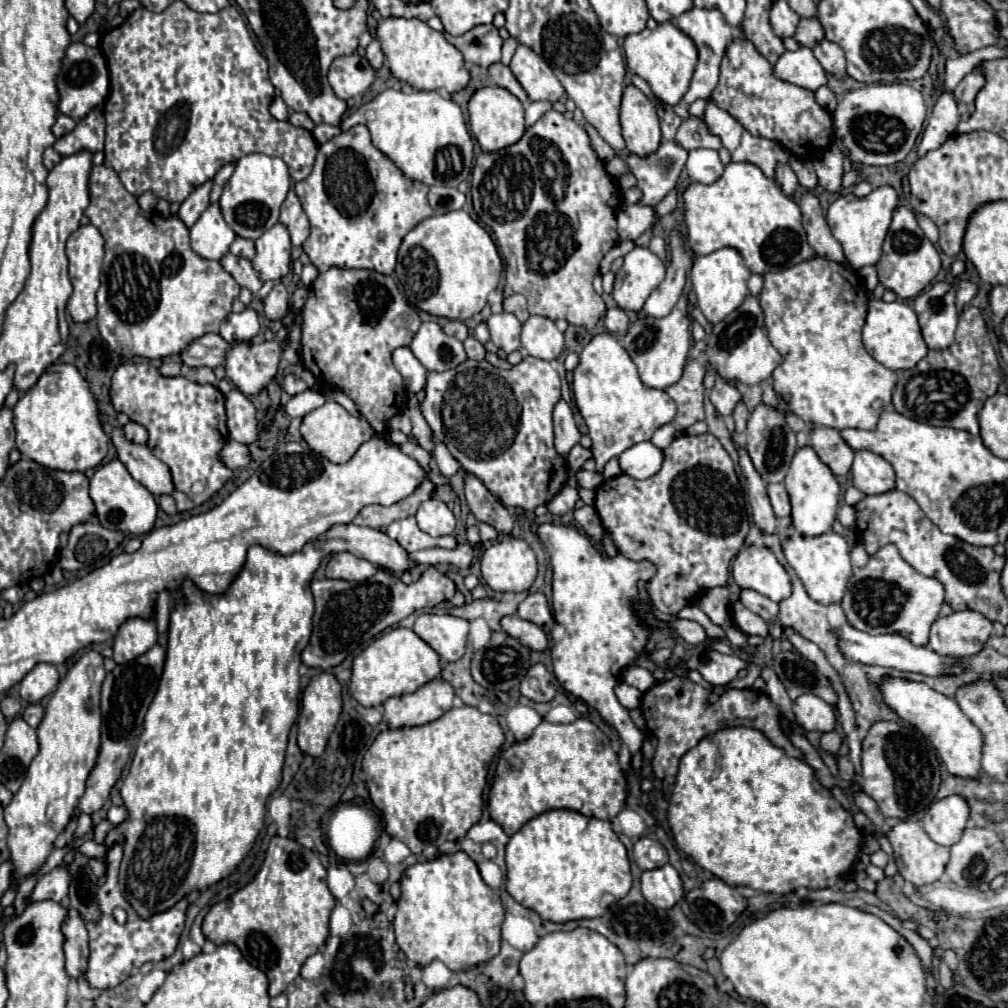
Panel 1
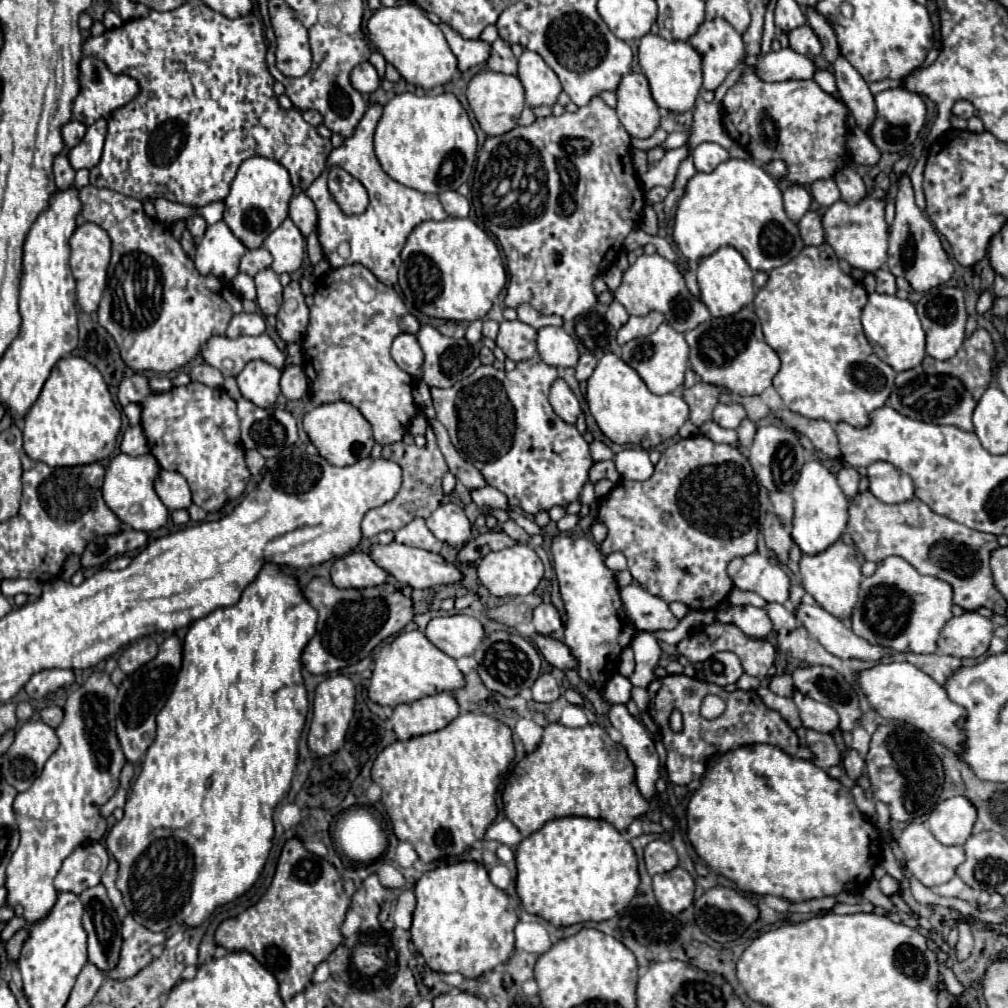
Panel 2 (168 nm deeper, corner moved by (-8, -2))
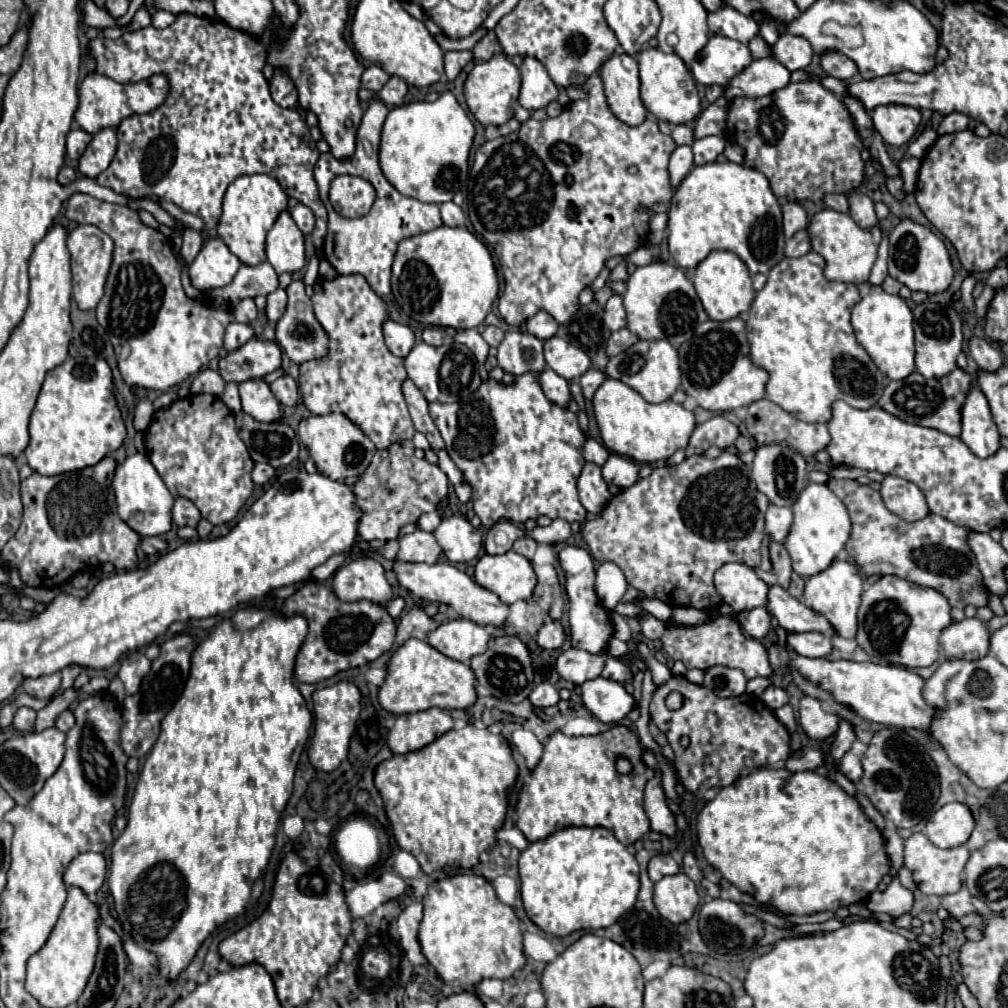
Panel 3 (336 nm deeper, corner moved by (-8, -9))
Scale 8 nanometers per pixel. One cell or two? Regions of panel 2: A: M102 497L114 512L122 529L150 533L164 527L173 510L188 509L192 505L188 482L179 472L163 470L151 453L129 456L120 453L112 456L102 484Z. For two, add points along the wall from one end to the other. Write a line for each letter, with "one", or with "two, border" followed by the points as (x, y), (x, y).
A: two, border (160, 468), (153, 481), (153, 490), (170, 513)

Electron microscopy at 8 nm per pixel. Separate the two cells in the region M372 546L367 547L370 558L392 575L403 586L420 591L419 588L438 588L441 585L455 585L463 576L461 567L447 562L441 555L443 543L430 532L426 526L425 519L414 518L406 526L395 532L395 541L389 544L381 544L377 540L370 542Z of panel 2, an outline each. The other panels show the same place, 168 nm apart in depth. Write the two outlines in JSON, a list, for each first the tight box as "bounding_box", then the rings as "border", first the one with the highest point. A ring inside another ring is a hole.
[{"bounding_box":[395,518,443,553],"border":[[[414,518],[406,526],[395,532],[395,542],[427,550],[427,552],[440,553],[443,543],[430,532],[425,519]]]},{"bounding_box":[367,540,463,591],"border":[[[377,540],[370,542],[372,546],[367,547],[370,558],[392,575],[403,586],[408,585],[411,588],[420,591],[419,588],[438,588],[441,585],[455,585],[463,576],[461,567],[447,562],[440,553],[427,552],[420,548],[405,546],[399,542],[390,542],[389,544],[381,544]]]}]

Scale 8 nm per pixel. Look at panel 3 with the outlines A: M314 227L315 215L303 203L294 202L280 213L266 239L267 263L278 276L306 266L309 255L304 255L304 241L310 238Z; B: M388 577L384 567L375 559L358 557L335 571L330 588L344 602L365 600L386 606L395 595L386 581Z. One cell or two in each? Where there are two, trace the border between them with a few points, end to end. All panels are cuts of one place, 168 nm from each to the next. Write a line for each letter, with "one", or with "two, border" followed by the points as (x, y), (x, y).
A: two, border (289, 208), (288, 211), (291, 218), (306, 238)
B: one

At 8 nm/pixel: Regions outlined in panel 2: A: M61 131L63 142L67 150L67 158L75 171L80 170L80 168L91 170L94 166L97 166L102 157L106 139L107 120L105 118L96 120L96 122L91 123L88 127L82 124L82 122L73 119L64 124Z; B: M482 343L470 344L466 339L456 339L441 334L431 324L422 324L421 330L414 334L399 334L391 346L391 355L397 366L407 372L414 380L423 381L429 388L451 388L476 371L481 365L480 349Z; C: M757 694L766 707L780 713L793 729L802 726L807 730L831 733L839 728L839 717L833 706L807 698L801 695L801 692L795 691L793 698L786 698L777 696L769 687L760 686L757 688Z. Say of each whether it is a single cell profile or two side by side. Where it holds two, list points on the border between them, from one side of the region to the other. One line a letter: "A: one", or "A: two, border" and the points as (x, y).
A: two, border (87, 127), (77, 144), (67, 150)
B: two, border (415, 335), (423, 353), (421, 380)
C: two, border (793, 698), (792, 701), (796, 707), (801, 725)

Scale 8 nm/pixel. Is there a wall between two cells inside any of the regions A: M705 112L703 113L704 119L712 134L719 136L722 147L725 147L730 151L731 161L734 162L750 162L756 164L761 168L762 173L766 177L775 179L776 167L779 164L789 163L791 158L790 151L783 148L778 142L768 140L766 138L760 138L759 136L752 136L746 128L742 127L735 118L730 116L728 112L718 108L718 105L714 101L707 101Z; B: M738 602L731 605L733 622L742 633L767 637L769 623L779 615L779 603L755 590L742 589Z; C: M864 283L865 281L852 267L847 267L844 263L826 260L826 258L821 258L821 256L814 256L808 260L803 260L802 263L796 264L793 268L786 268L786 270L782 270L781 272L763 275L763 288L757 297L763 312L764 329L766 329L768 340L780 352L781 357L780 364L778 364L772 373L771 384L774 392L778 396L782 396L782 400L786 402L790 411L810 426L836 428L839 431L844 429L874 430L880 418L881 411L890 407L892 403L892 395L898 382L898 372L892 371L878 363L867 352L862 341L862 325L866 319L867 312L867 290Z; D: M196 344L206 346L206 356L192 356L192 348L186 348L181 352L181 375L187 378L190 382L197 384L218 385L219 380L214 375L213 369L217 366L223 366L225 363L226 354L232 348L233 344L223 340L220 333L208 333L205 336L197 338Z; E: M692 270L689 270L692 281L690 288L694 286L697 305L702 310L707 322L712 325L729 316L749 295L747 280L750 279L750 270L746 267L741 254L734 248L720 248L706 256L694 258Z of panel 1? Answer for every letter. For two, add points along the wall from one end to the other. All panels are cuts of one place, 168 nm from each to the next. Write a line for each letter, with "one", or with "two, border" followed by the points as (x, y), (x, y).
A: one
B: two, border (739, 601), (754, 611), (768, 623)
C: one
D: two, border (183, 364), (206, 366), (212, 369)
E: one

